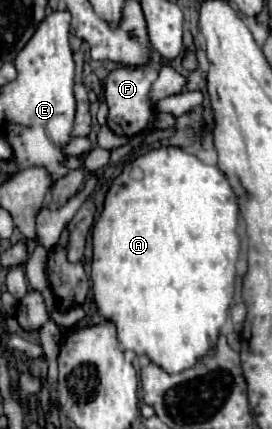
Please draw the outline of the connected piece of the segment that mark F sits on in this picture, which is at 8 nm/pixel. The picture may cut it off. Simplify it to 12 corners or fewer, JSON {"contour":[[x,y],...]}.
{"contour":[[114,69],[104,87],[108,127],[154,127],[156,69]]}

